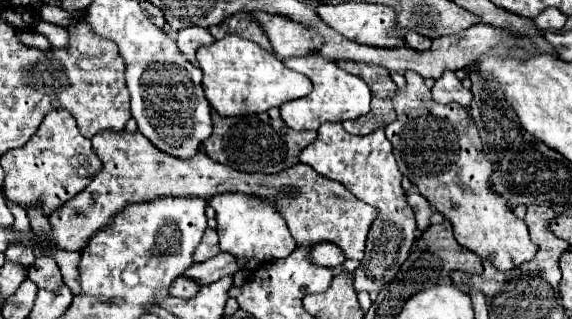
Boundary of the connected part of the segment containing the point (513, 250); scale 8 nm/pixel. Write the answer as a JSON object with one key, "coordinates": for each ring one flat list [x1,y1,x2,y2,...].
{"coordinates":[[405,72,405,80,407,80,407,86,399,88,391,100,393,108,397,112,397,120,385,128,385,134,393,144,393,154,397,158,401,174,407,176,419,188,419,192,429,200,433,210,441,212,453,224,455,240,461,246,465,246,467,250,481,256,483,260,491,258,491,262,497,270,511,270,511,268,535,258,537,248,529,238,525,222,515,218,513,212,507,208,505,198,491,190,489,178,493,174,493,164,483,154,483,146,481,146,481,138,477,132,475,120,459,104,447,104,447,106,437,104,431,98,431,90,425,86,425,82,419,74]]}

